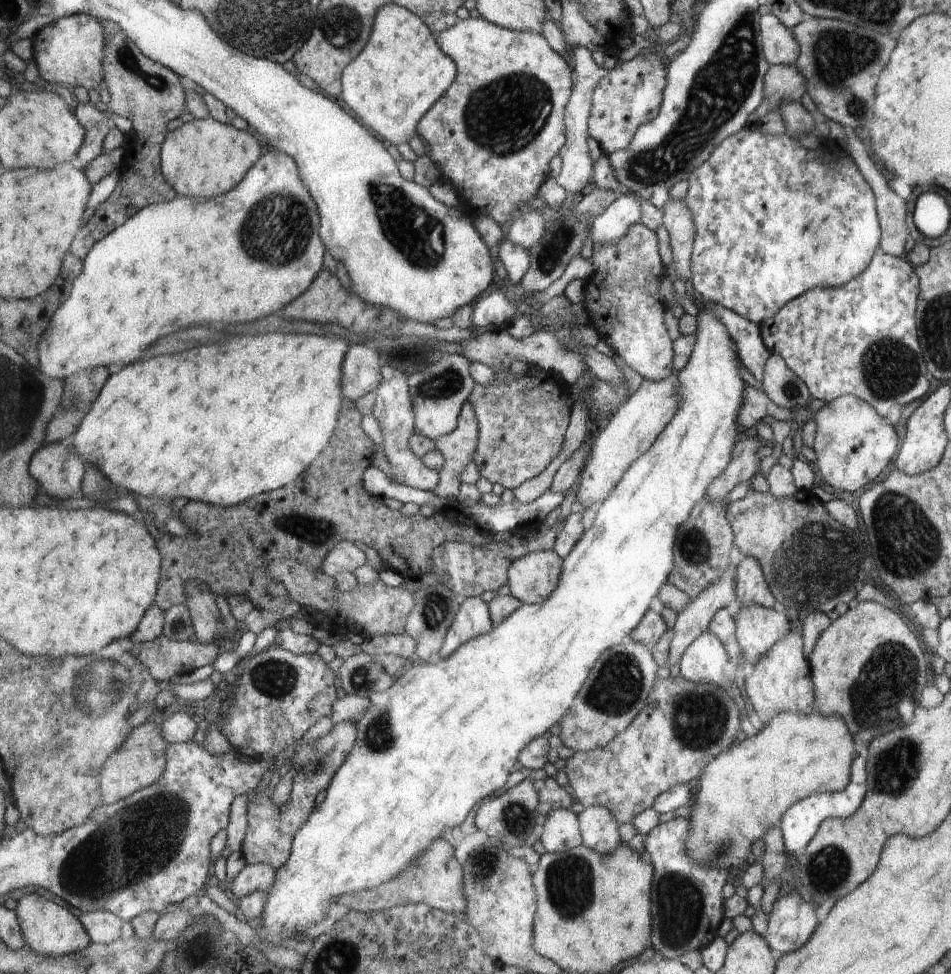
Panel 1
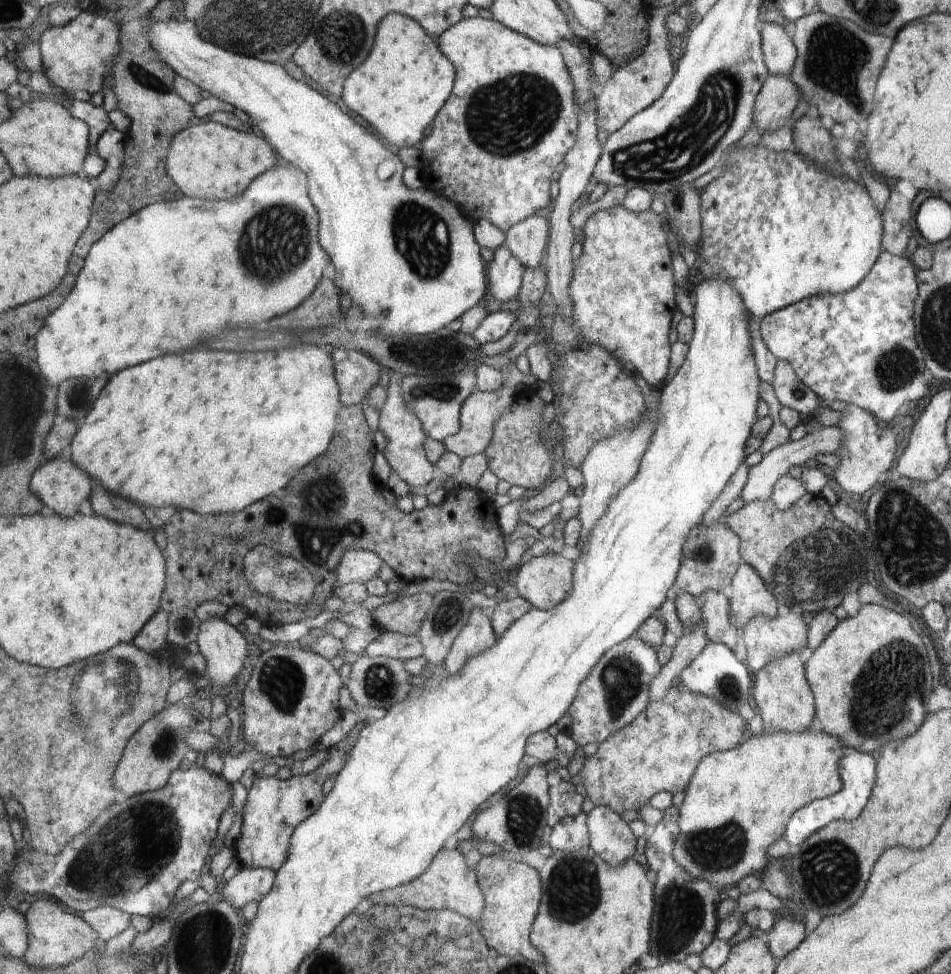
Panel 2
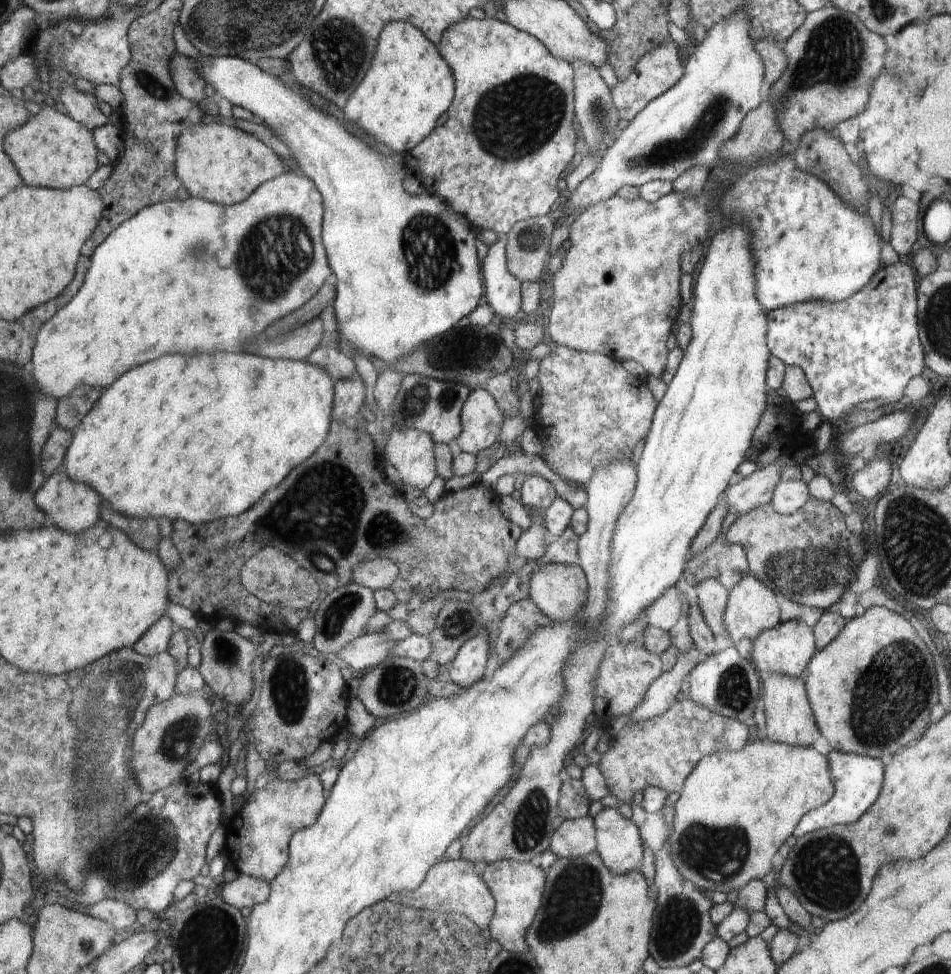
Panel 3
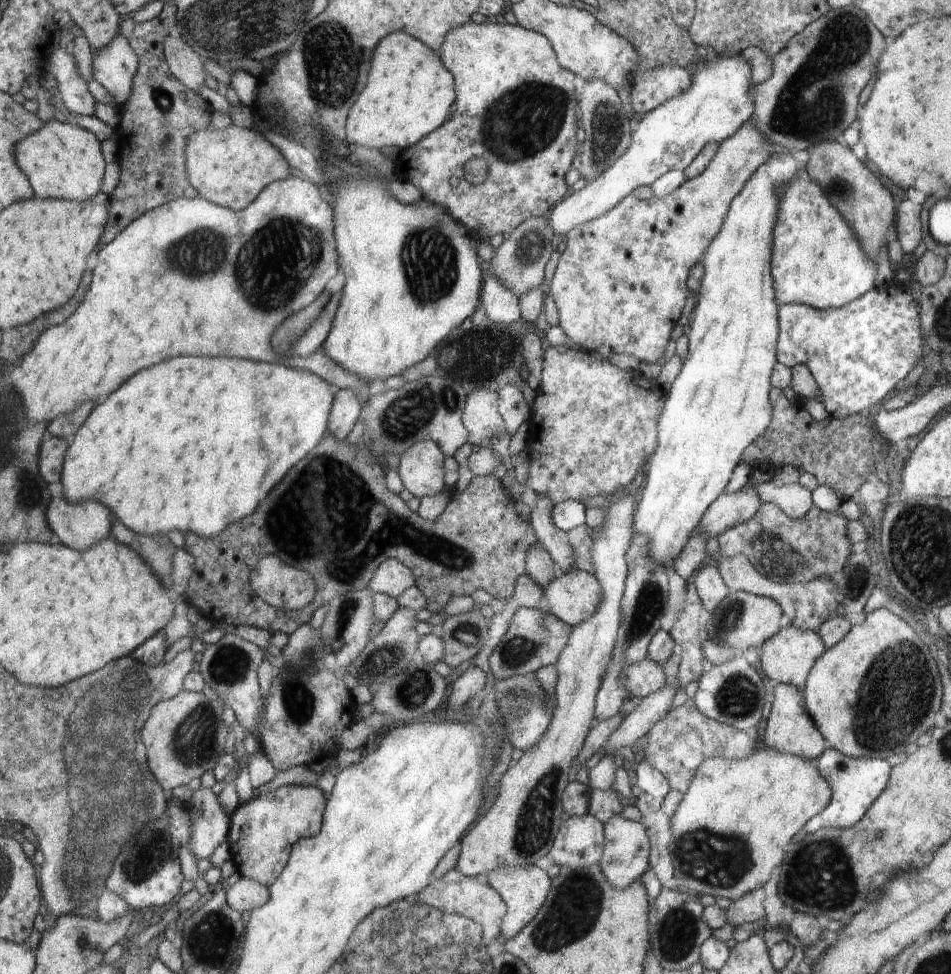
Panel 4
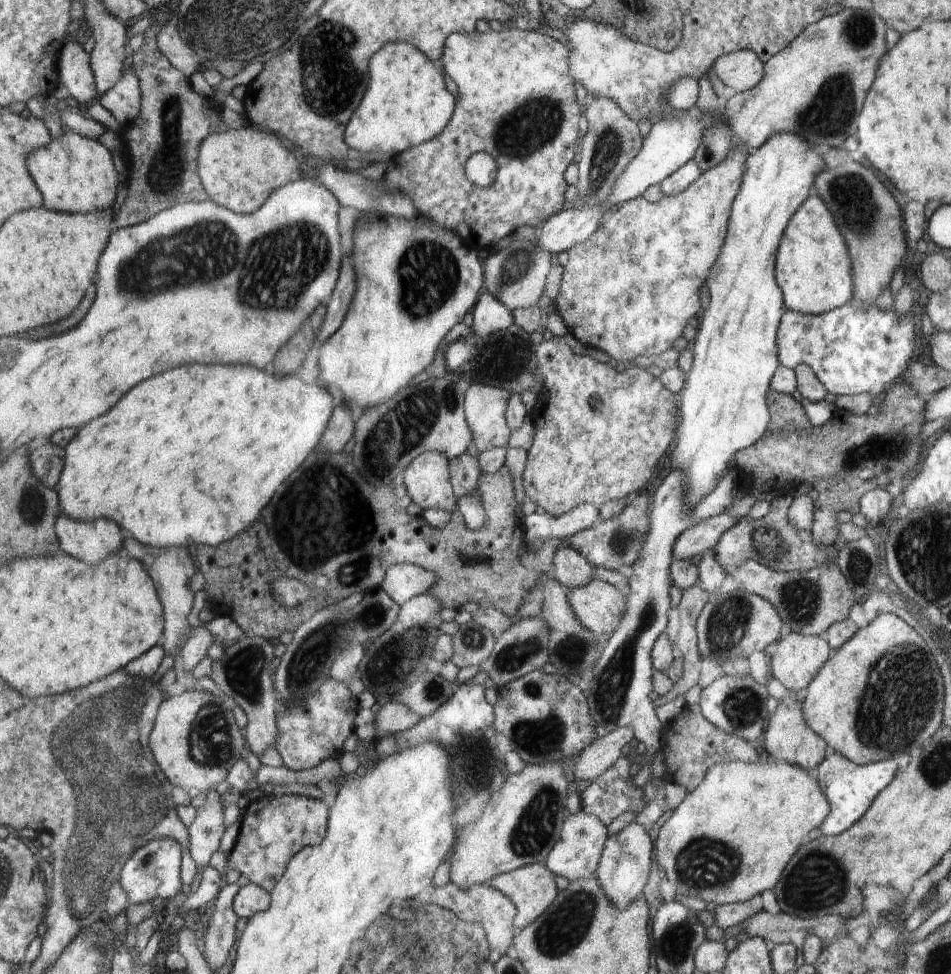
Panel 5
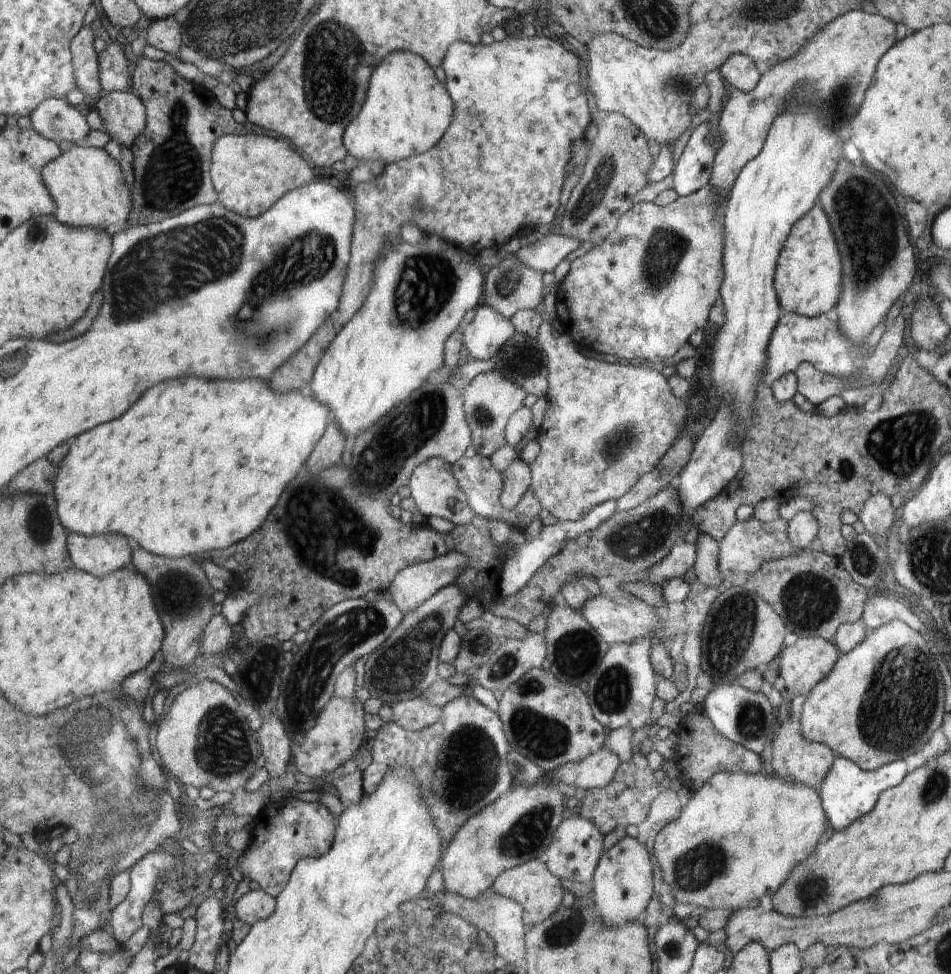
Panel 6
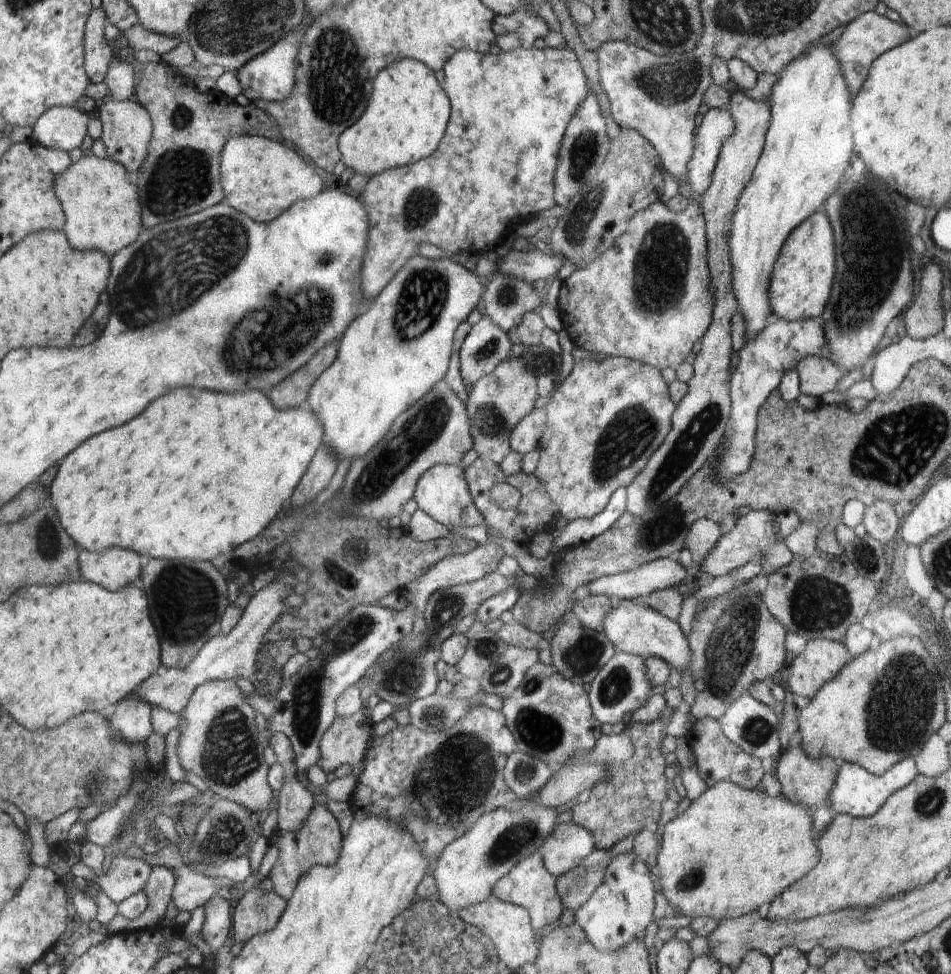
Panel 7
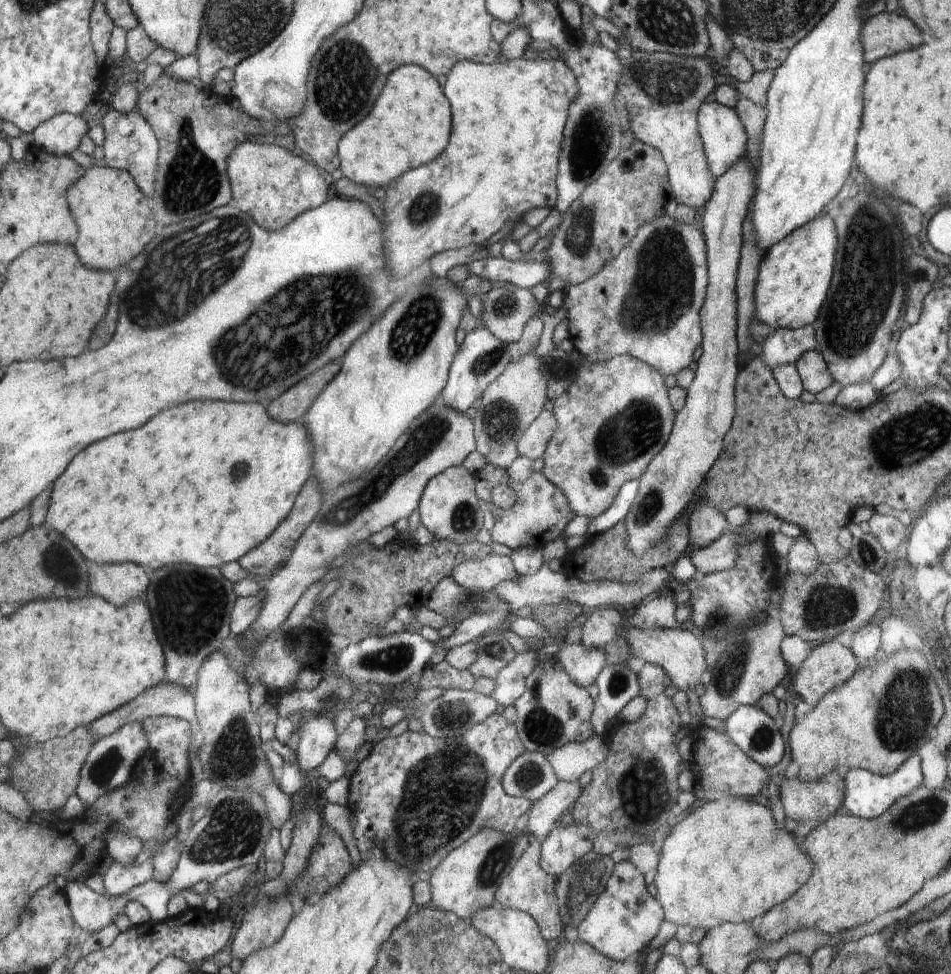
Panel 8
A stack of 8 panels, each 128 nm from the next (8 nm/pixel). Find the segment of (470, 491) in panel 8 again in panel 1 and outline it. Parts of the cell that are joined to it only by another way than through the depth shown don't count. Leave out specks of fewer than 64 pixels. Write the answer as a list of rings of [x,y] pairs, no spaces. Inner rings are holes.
[[[381,365],[381,373],[383,380],[375,390],[376,400],[374,400],[372,409],[382,433],[381,451],[386,455],[386,460],[390,462],[391,471],[396,481],[416,490],[432,491],[440,480],[440,474],[437,470],[426,466],[410,447],[410,438],[416,432],[416,410],[413,406],[412,395],[409,393],[408,378],[404,372],[389,365]]]

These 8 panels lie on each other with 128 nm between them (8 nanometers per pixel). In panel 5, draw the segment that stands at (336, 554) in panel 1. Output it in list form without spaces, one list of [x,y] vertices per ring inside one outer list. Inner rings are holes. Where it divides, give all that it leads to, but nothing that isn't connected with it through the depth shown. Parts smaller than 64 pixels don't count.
[[[396,563],[385,573],[385,580],[382,581],[380,588],[398,607],[401,607],[413,598],[429,593],[434,586],[438,586],[439,581],[434,570],[426,570],[418,565]]]

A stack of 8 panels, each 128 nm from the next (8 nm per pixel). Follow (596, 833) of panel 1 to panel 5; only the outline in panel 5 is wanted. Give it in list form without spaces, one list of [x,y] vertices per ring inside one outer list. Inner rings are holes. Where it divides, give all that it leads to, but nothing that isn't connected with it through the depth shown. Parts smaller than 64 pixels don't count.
[[[638,823],[628,824],[618,834],[609,836],[594,876],[598,879],[602,890],[605,890],[614,906],[621,907],[624,910],[624,908],[632,906],[634,902],[638,902],[636,898],[642,898],[642,888],[646,884],[650,862],[652,862],[652,858],[650,858],[652,848],[654,848],[652,838]]]

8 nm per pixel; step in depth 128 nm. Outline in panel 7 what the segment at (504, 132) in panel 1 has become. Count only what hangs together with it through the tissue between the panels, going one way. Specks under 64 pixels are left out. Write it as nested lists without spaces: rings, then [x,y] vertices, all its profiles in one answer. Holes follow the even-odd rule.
[[[521,46],[500,54],[466,49],[457,52],[444,70],[444,86],[453,102],[454,118],[450,118],[450,134],[446,134],[442,146],[438,145],[438,154],[371,176],[361,192],[371,228],[369,253],[362,269],[362,291],[367,303],[382,293],[405,268],[409,256],[418,253],[420,244],[433,244],[448,255],[462,250],[480,255],[493,250],[496,240],[504,236],[510,226],[554,206],[554,170],[560,144],[568,124],[589,96],[588,82],[576,54],[569,46],[547,46],[544,50]]]

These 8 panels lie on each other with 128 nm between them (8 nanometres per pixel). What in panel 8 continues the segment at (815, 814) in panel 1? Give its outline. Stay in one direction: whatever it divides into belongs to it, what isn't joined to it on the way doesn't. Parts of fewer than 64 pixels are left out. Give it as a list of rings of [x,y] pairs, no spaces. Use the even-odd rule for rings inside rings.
[[[913,754],[896,773],[889,775],[875,775],[869,770],[853,768],[843,772],[846,786],[845,804],[843,810],[858,818],[874,820],[896,804],[898,800],[913,793],[922,784],[922,772],[920,772],[920,756]]]

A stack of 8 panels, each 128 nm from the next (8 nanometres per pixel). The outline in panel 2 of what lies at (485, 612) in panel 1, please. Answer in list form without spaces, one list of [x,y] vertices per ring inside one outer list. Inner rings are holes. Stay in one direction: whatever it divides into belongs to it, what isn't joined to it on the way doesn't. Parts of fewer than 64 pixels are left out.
[[[472,607],[468,624],[454,638],[454,644],[443,662],[444,672],[450,676],[460,674],[468,658],[478,656],[490,650],[496,644],[497,636],[492,628],[490,618],[481,608]]]

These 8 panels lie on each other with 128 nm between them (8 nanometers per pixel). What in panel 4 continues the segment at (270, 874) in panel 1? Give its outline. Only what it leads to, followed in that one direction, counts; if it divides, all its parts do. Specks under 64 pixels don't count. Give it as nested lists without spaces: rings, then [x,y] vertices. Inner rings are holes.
[[[242,876],[235,885],[229,886],[228,900],[241,913],[252,912],[269,901],[269,887]]]

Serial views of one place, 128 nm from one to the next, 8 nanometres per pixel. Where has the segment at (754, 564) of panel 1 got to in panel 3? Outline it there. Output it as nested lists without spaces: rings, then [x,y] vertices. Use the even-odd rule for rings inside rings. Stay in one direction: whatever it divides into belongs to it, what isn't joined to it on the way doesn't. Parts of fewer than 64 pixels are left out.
[[[754,575],[744,576],[732,590],[729,590],[722,622],[729,636],[729,644],[736,644],[742,638],[753,641],[764,633],[765,630],[773,629],[780,622],[780,608],[776,604],[776,596],[770,592],[765,583],[760,582]]]

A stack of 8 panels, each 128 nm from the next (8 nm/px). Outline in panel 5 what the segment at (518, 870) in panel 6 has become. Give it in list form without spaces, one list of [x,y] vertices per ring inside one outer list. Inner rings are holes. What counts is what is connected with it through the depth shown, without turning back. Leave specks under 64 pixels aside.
[[[540,863],[499,874],[488,885],[508,895],[516,904],[515,923],[519,930],[536,921],[556,898],[552,872]]]

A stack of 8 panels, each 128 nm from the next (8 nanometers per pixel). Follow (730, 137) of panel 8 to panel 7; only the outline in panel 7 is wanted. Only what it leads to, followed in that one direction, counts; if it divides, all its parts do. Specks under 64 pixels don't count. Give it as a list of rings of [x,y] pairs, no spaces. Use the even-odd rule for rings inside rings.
[[[706,109],[702,124],[698,126],[697,149],[693,160],[689,162],[687,194],[704,194],[710,186],[712,175],[718,162],[720,148],[724,140],[730,140],[734,134],[734,118],[727,110]]]

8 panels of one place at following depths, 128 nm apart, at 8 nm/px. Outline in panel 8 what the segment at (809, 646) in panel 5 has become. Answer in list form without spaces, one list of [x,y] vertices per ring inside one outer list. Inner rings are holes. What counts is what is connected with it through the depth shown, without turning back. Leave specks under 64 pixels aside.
[[[834,639],[827,643],[813,645],[812,652],[799,667],[793,679],[794,692],[811,706],[816,706],[826,693],[845,685],[850,678],[854,678],[854,674],[858,674],[858,670],[861,669],[861,664],[850,647]]]

